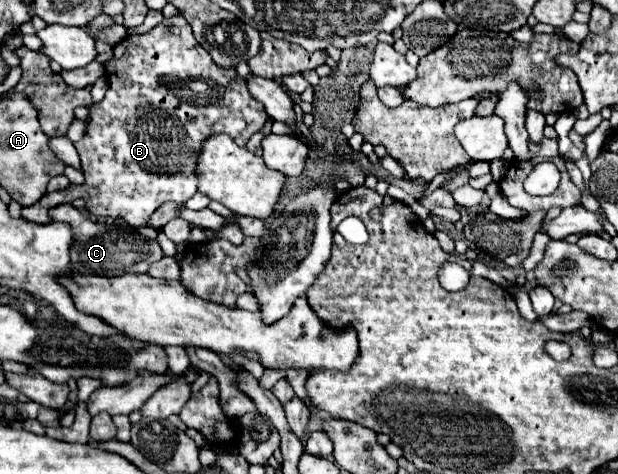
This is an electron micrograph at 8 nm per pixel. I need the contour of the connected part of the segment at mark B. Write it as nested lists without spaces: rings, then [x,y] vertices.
[[[173,16],[173,18],[165,18],[159,26],[155,26],[151,32],[147,34],[133,34],[133,36],[127,36],[123,38],[119,44],[115,44],[113,48],[113,58],[105,64],[105,70],[107,70],[107,80],[109,80],[109,90],[105,94],[105,98],[97,104],[93,104],[89,108],[89,132],[85,138],[81,138],[79,142],[75,142],[75,148],[79,152],[79,158],[81,158],[81,170],[83,170],[83,176],[85,176],[85,182],[83,184],[69,184],[65,190],[57,190],[57,192],[49,192],[45,194],[37,204],[29,206],[29,208],[23,208],[21,216],[25,220],[31,220],[31,222],[37,222],[37,224],[47,224],[51,222],[51,216],[49,216],[49,210],[61,202],[73,202],[77,198],[83,198],[89,206],[89,210],[95,214],[95,216],[113,216],[113,218],[125,218],[127,224],[135,226],[135,228],[145,228],[151,214],[165,202],[173,200],[173,202],[187,202],[193,194],[195,194],[195,188],[197,188],[197,160],[199,160],[199,154],[201,154],[201,142],[205,142],[209,138],[209,134],[229,134],[235,144],[239,146],[245,146],[247,140],[251,138],[253,132],[261,130],[265,120],[267,120],[267,114],[265,114],[265,108],[261,106],[261,102],[257,102],[249,90],[247,90],[247,82],[235,72],[235,68],[221,68],[217,66],[209,54],[197,44],[193,32],[191,32],[191,26],[185,22],[185,18],[181,16]]]

